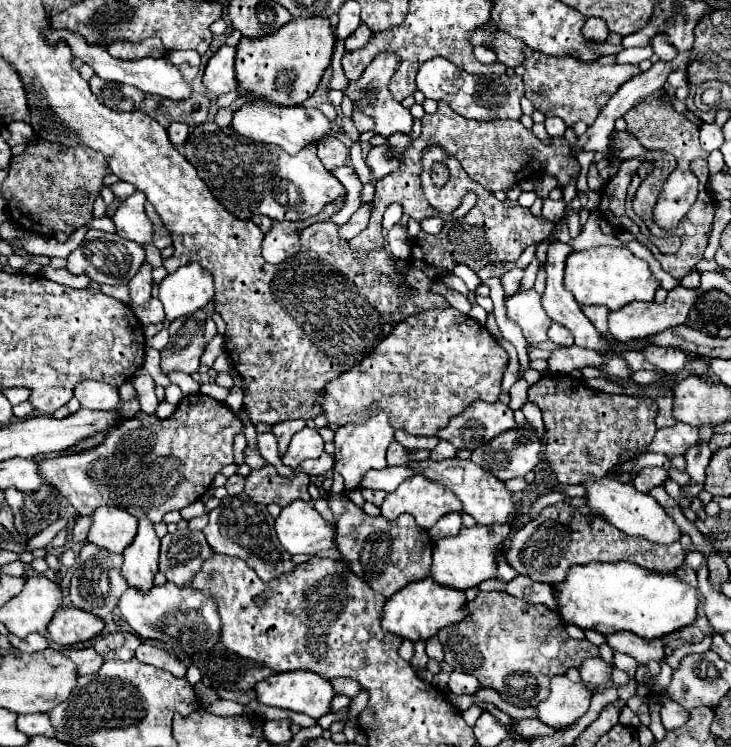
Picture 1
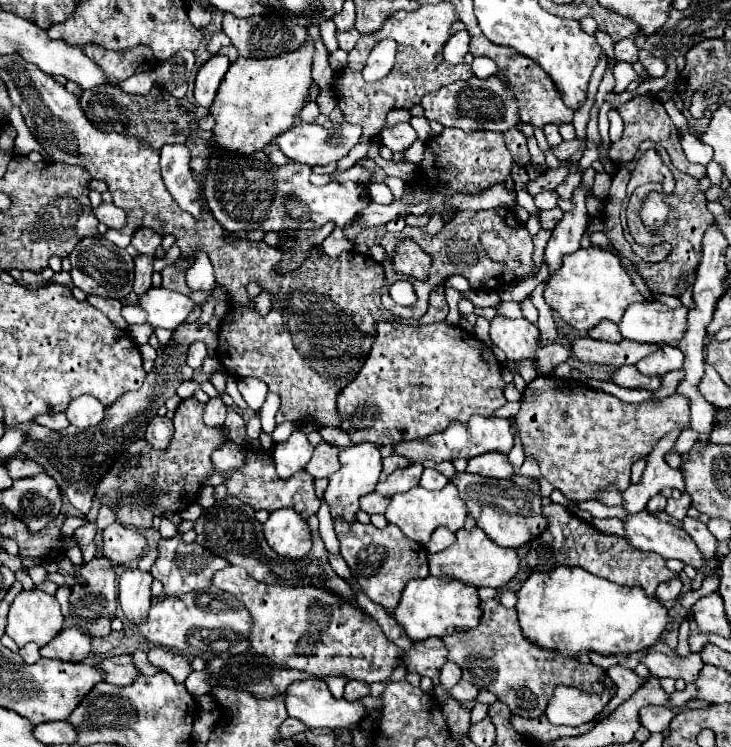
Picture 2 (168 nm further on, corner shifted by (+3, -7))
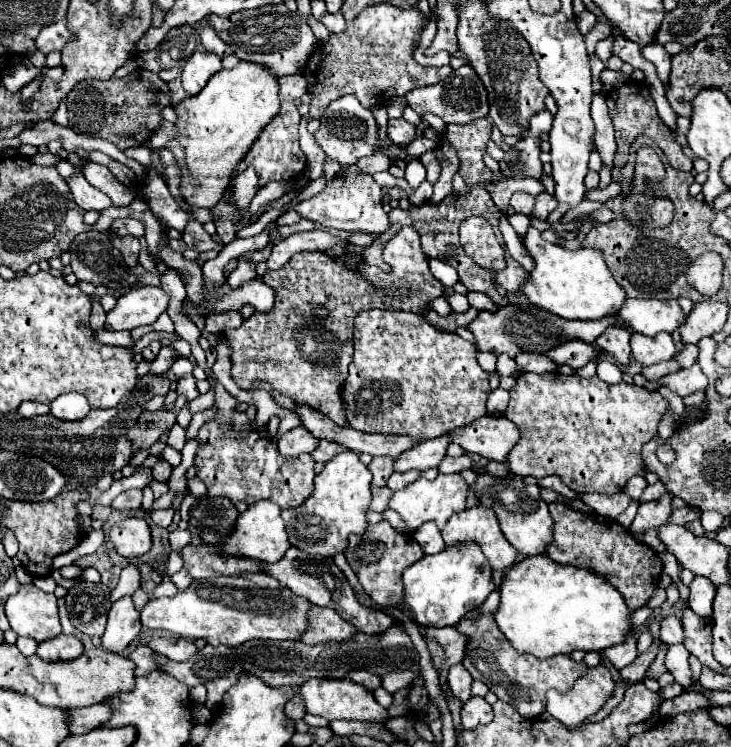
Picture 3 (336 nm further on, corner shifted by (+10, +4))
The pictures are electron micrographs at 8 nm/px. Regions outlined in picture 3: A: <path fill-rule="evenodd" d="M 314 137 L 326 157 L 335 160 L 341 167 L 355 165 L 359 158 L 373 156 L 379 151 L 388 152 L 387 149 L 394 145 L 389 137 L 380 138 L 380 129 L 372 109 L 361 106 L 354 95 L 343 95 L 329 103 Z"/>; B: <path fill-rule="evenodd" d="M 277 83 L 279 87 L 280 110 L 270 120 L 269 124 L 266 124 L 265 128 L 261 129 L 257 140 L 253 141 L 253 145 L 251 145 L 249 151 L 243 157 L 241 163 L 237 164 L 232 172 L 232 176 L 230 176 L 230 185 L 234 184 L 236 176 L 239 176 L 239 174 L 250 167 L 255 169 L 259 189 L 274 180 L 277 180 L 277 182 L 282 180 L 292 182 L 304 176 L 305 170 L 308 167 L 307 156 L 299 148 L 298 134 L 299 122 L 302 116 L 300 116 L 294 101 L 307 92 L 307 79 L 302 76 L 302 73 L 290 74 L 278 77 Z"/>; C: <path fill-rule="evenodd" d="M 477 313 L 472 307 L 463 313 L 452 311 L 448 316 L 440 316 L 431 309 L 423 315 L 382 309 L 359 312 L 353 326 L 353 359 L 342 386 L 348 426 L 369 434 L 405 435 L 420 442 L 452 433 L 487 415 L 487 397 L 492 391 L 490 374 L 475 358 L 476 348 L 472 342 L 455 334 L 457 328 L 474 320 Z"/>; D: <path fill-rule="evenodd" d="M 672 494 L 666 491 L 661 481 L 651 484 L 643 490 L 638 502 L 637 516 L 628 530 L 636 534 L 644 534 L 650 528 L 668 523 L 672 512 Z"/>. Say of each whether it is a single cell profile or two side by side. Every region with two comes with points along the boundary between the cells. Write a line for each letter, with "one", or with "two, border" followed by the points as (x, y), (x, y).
A: one
B: one
C: two, border (422, 315), (426, 321), (438, 329), (454, 333)
D: two, border (666, 491), (660, 498), (644, 501), (640, 504)

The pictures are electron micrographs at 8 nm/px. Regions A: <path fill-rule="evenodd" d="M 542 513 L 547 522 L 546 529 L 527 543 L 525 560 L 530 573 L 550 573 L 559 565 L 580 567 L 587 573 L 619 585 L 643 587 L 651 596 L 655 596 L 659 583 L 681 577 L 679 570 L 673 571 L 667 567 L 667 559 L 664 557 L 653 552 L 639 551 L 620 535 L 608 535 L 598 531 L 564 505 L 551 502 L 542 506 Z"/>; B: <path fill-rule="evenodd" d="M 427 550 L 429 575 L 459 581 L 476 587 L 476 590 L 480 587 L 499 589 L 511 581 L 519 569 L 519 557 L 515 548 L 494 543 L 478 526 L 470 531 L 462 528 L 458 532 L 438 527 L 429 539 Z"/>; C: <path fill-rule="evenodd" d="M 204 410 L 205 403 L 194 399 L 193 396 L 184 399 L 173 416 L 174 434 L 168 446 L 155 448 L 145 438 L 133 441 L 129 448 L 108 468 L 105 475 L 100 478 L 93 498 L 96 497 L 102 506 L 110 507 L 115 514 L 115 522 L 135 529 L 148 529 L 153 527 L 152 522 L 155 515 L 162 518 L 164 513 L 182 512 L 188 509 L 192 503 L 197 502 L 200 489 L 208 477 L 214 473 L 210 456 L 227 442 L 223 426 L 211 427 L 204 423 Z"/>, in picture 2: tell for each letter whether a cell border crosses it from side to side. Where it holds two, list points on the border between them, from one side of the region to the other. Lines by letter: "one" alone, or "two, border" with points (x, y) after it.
A: one
B: two, border (455, 532), (456, 539), (452, 544), (442, 550), (429, 554)
C: one

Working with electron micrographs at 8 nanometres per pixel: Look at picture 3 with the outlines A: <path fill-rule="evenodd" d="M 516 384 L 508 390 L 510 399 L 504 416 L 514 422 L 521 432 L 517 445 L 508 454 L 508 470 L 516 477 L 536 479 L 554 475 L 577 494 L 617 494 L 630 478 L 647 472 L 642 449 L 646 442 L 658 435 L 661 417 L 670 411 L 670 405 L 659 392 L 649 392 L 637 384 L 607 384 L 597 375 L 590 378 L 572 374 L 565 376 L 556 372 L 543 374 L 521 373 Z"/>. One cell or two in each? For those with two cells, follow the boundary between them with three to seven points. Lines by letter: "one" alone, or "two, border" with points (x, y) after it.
A: one

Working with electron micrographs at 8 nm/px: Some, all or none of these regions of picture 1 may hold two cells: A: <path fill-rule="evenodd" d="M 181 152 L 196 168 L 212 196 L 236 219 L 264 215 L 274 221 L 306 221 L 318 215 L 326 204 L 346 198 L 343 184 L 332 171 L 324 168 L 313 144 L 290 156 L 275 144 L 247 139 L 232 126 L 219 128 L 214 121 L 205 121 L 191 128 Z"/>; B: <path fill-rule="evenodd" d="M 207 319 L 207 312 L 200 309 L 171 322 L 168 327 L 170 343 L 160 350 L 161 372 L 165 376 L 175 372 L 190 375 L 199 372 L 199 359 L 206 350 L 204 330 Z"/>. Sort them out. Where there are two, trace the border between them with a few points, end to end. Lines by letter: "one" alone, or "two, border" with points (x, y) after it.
A: one
B: one

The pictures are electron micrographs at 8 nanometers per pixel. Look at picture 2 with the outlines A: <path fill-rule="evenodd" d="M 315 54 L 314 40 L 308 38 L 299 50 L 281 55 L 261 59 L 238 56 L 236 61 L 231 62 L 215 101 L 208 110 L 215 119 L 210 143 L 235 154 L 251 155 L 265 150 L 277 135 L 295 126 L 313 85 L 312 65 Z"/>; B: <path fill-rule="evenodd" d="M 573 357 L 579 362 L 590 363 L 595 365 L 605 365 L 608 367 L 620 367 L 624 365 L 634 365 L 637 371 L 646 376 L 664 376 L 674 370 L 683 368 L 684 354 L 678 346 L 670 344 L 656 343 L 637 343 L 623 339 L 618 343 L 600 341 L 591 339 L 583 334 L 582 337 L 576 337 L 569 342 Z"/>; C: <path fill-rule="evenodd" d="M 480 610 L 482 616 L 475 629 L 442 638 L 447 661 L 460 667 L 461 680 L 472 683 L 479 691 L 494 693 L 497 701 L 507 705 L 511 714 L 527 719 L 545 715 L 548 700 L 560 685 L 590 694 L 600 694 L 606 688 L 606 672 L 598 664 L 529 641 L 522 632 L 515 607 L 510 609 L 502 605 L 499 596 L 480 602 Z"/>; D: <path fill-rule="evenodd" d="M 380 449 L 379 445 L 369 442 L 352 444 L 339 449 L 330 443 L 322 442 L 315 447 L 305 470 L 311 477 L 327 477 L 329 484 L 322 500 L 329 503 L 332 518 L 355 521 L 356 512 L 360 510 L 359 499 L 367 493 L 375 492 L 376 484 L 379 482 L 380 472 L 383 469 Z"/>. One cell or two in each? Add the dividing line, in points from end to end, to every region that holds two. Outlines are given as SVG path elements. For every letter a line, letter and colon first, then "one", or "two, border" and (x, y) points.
A: one
B: two, border (662, 345), (655, 352), (644, 356), (634, 365)
C: one
D: two, border (339, 449), (339, 466), (327, 477)

